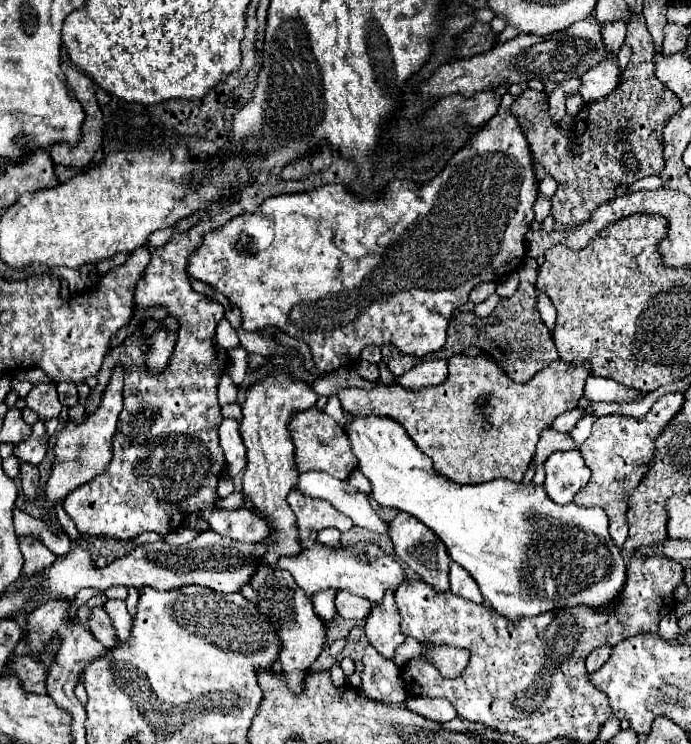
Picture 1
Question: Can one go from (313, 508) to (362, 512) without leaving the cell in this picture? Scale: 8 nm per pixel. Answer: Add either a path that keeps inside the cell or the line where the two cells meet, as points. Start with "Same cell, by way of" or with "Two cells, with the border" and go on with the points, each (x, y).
Two cells, with the border (295, 489), (306, 496), (330, 502), (336, 510), (351, 518), (353, 525)

